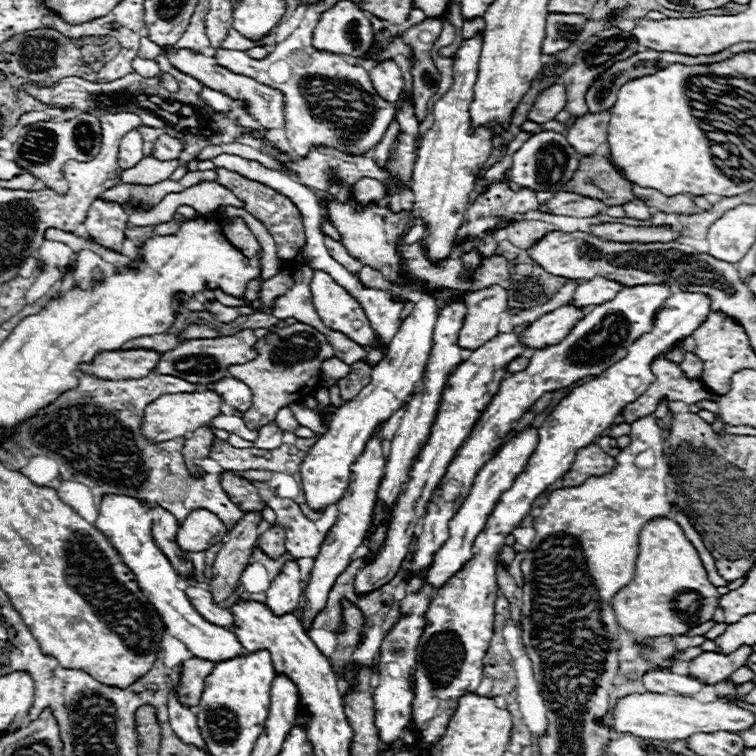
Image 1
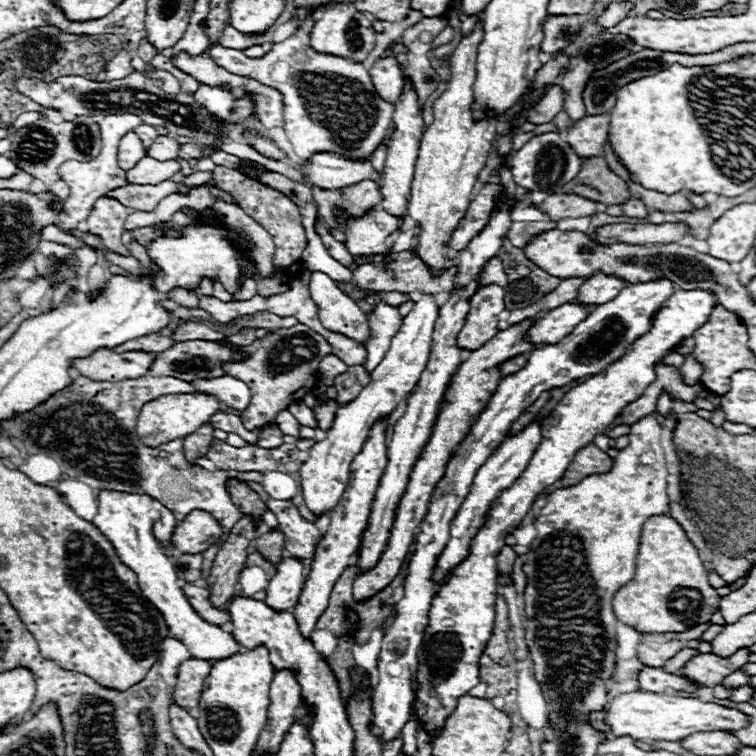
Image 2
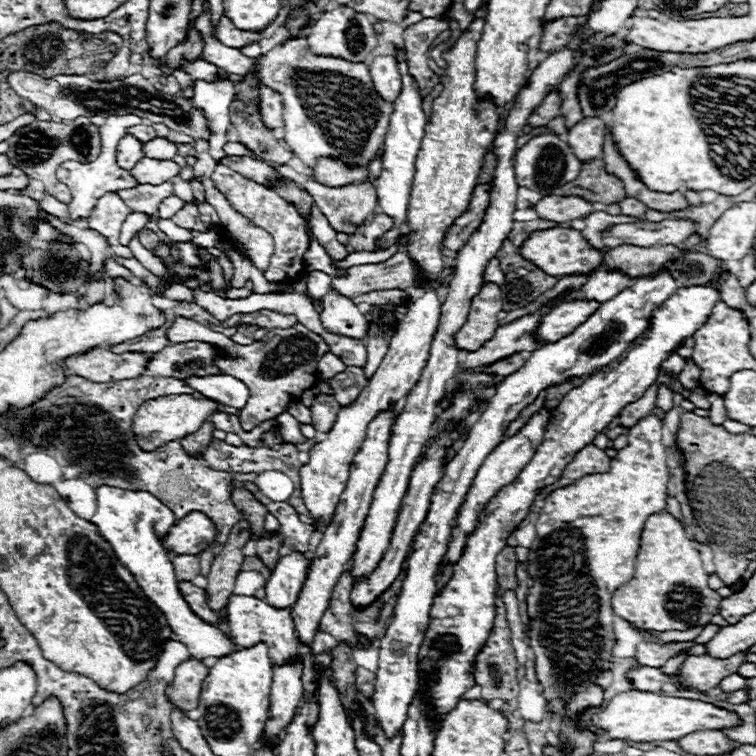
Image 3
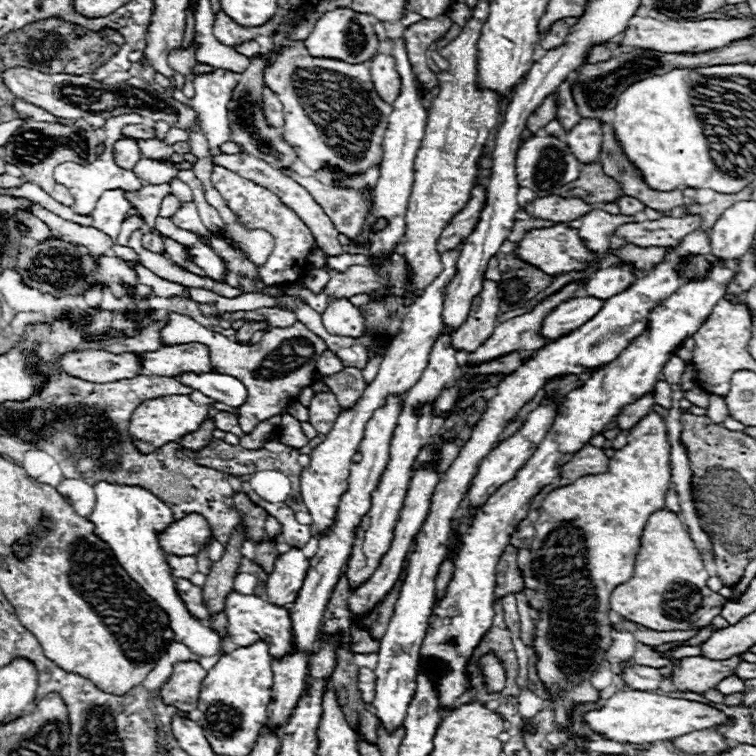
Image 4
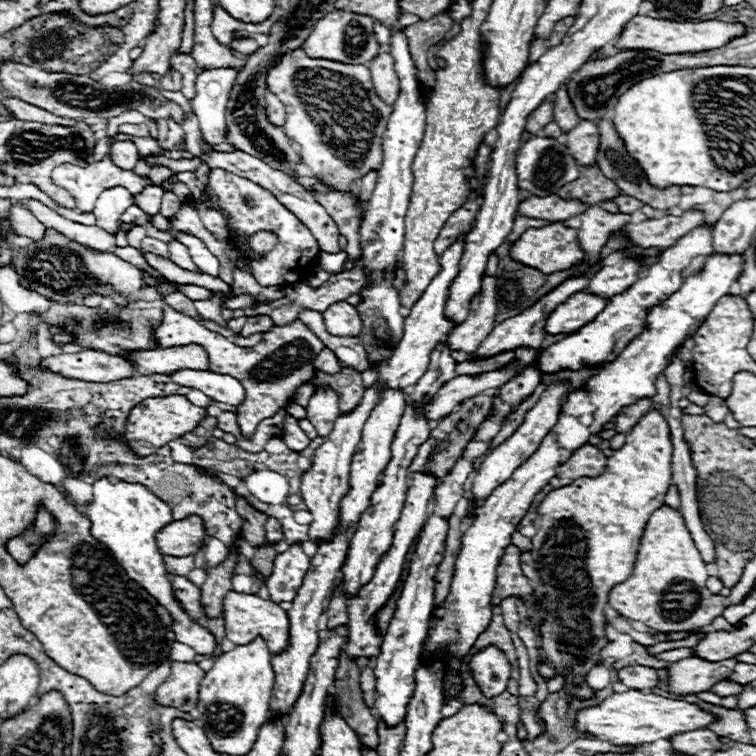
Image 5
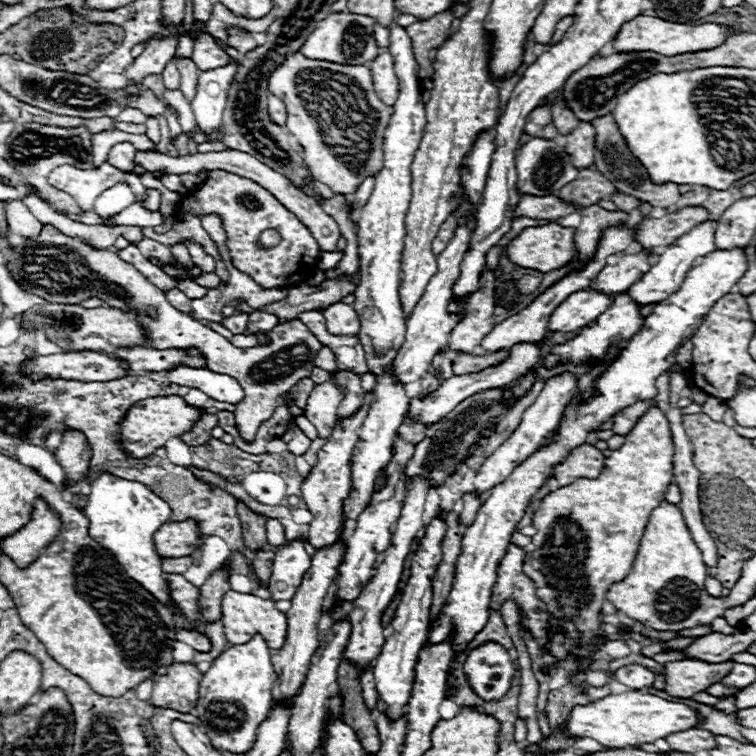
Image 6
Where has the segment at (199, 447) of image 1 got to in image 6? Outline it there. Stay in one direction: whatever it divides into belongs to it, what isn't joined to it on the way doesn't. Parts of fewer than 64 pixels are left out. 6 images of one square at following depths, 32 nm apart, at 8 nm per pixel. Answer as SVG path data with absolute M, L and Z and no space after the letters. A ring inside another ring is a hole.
M204 412L200 416L200 420L194 424L194 428L190 432L182 434L180 440L188 446L202 446L202 444L206 444L206 440L210 440L210 432L216 424L218 424L218 416Z

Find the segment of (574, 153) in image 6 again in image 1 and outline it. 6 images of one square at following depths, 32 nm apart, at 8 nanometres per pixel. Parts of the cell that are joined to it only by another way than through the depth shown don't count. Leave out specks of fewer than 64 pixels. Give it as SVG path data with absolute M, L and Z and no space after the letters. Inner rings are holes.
M588 112L580 116L572 128L568 128L566 138L570 138L570 144L580 154L590 156L598 150L600 144L606 142L608 122L610 122L610 112L596 112L596 114Z

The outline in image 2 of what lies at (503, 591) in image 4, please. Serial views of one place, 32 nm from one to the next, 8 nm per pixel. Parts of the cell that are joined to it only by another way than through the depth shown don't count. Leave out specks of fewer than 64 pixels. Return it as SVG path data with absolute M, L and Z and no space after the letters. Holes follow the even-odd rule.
M504 546L502 552L498 554L498 570L510 574L514 560L516 560L516 552L514 552L510 546Z

